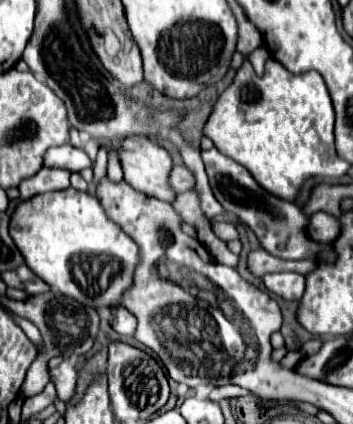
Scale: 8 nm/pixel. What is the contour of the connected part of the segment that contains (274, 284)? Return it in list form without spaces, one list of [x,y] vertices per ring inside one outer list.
[[[267,273],[263,283],[271,293],[287,301],[299,301],[305,293],[305,277],[299,273]]]

